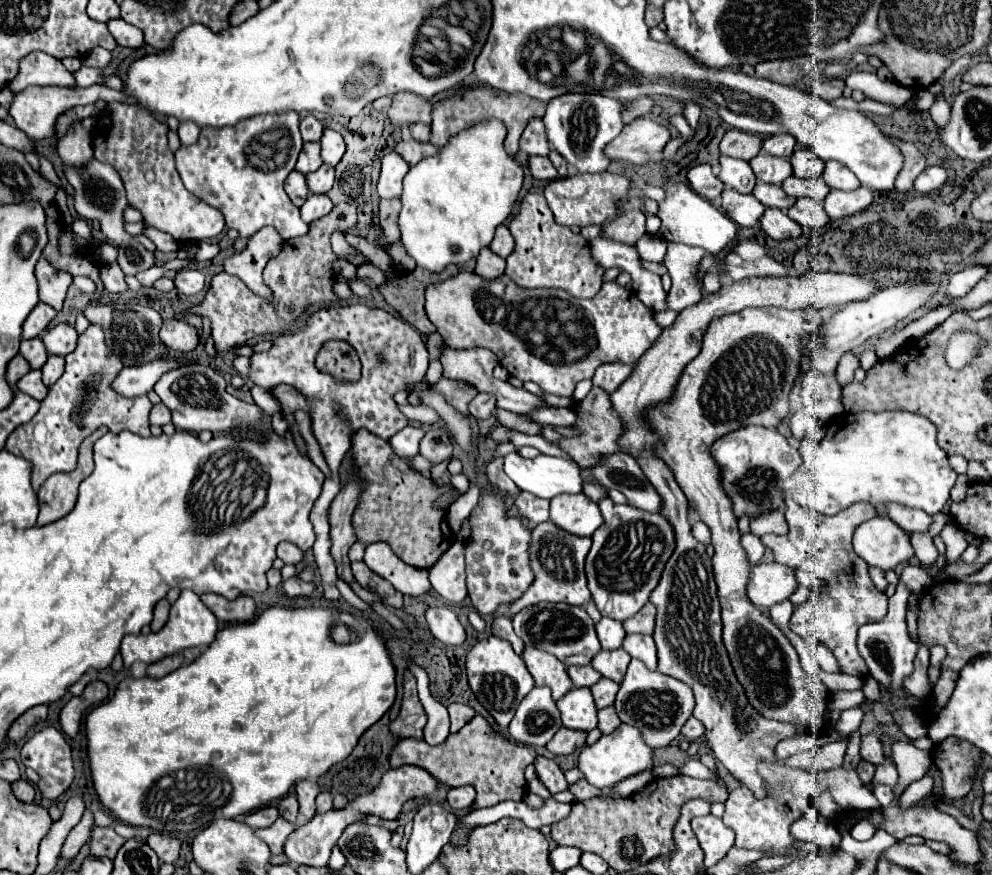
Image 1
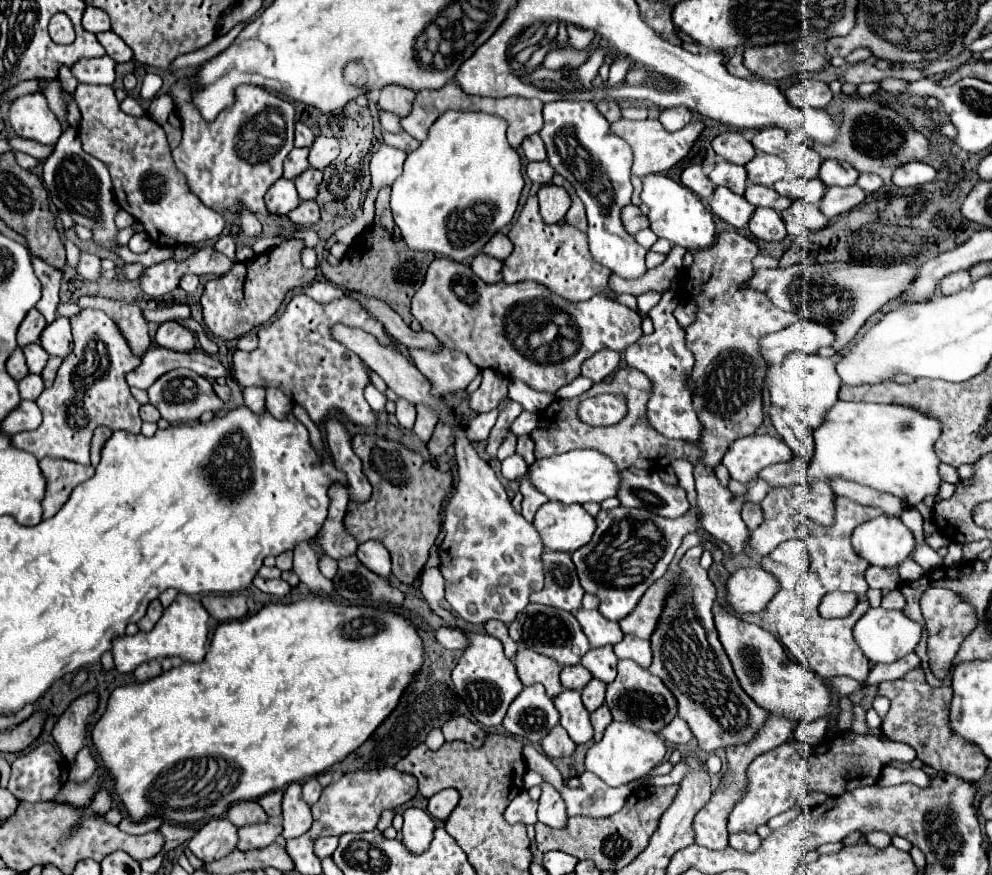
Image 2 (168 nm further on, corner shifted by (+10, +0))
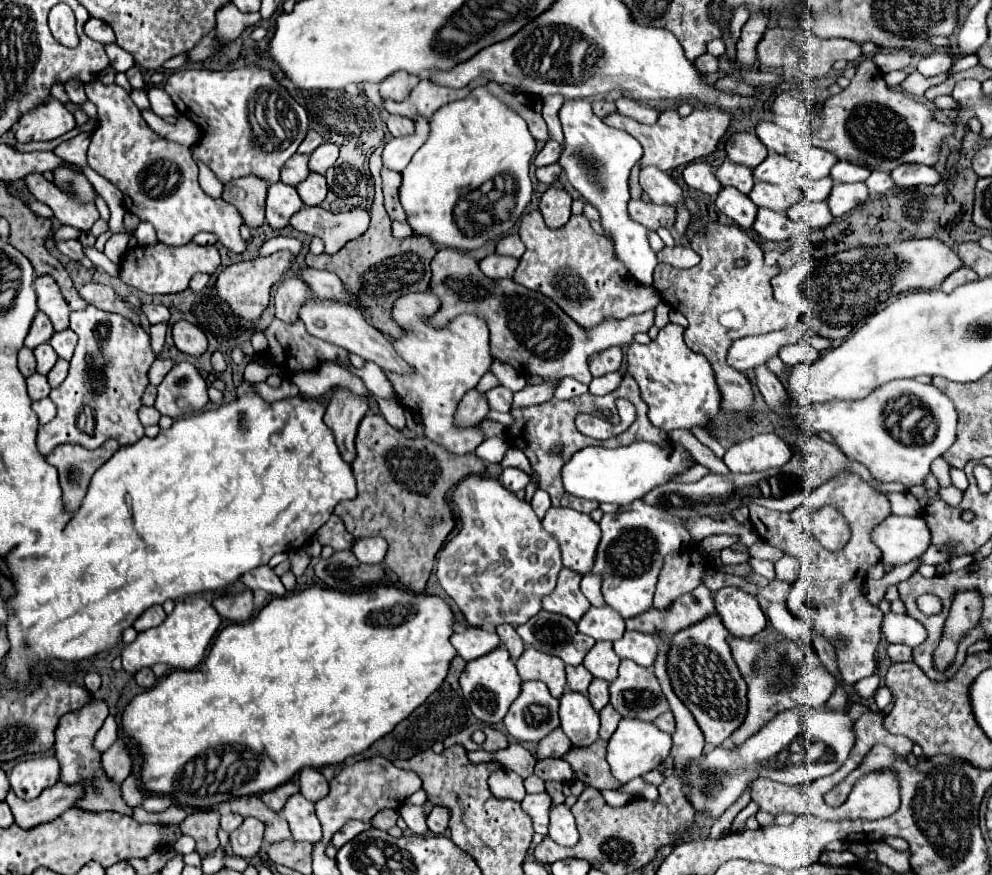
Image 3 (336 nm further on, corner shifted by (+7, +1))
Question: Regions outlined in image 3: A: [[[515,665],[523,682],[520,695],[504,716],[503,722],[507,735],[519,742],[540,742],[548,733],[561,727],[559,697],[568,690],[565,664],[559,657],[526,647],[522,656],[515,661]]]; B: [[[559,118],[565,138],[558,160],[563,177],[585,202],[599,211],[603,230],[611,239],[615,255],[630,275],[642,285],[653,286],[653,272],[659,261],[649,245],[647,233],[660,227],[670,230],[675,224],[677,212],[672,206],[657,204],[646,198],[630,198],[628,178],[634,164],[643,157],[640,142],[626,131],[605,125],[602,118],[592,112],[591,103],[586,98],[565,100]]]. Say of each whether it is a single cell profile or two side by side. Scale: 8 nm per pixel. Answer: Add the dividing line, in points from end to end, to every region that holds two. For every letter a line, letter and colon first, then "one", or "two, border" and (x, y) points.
A: two, border (523, 681), (530, 679), (541, 680), (547, 686), (549, 692), (558, 698)
B: two, border (630, 198), (626, 204), (627, 214), (647, 230)

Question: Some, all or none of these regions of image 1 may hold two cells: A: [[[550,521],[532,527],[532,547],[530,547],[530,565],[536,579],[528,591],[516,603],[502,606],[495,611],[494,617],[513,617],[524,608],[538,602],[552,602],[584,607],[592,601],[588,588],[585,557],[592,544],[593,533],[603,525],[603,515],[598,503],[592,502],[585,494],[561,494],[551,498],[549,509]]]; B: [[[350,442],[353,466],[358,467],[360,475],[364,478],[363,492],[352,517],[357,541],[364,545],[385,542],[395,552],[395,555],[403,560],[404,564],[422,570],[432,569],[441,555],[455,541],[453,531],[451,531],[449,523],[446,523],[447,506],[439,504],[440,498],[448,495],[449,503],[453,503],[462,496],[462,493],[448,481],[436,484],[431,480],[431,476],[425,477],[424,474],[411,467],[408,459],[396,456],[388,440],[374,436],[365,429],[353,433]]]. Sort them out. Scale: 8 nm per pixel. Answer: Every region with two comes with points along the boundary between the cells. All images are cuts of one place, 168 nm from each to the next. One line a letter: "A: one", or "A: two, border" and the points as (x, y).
A: two, border (549, 521), (572, 535), (590, 538)
B: one

